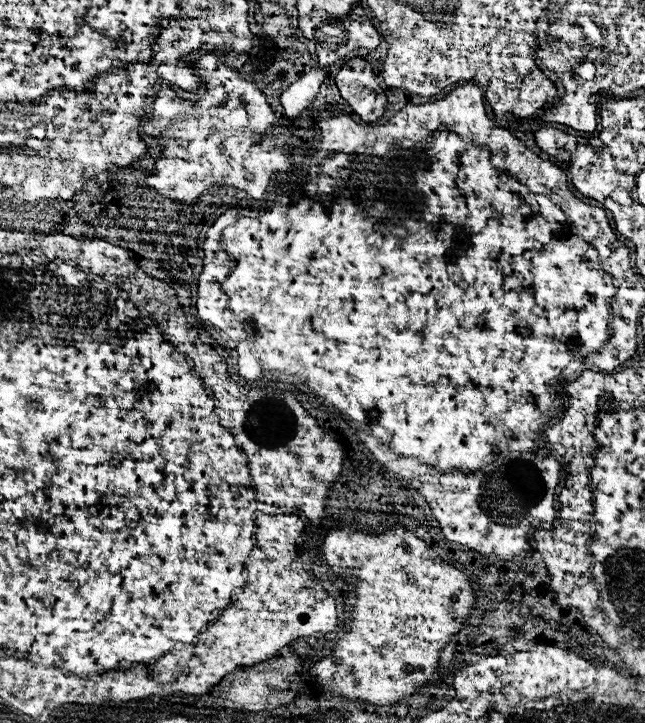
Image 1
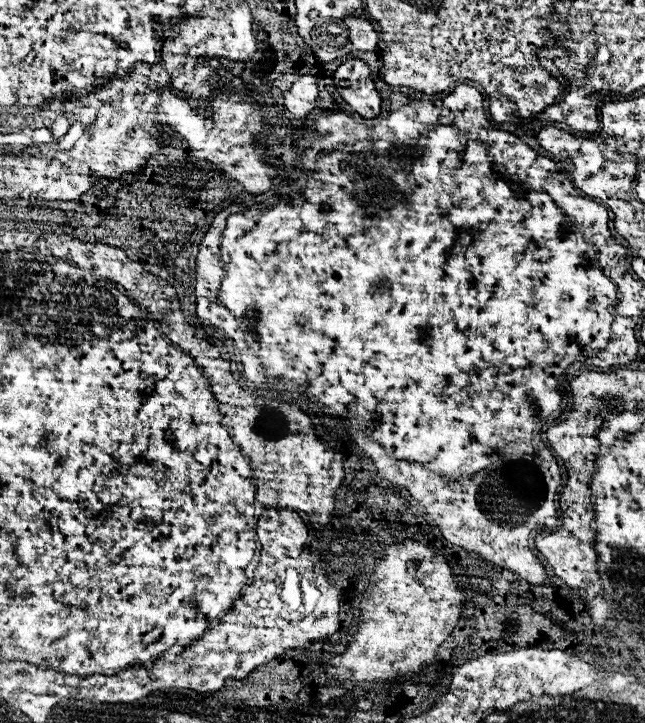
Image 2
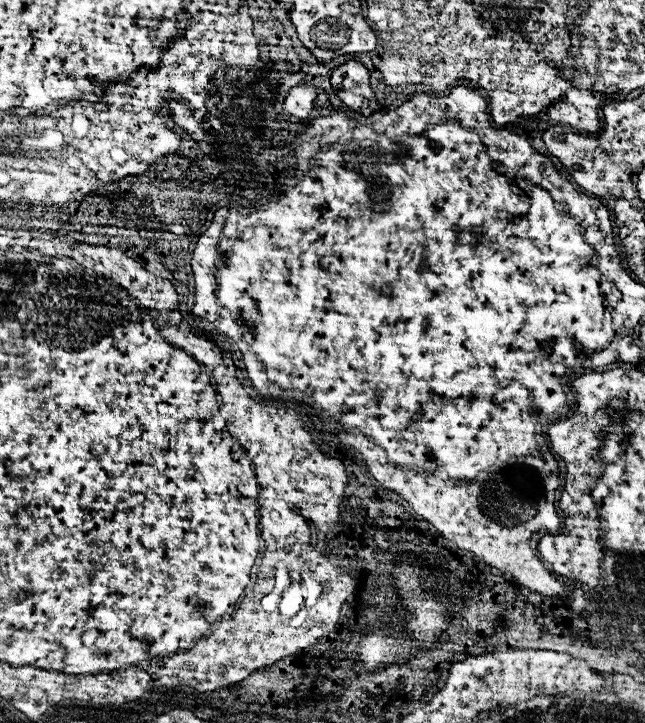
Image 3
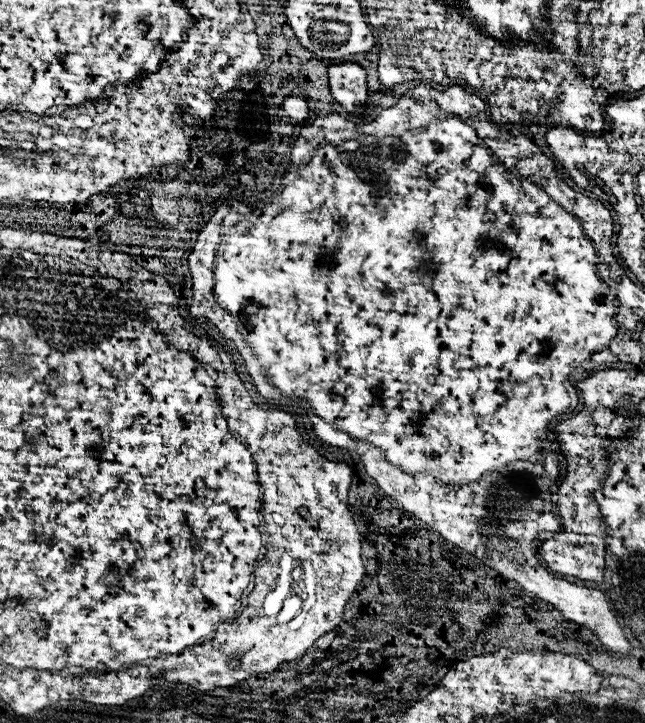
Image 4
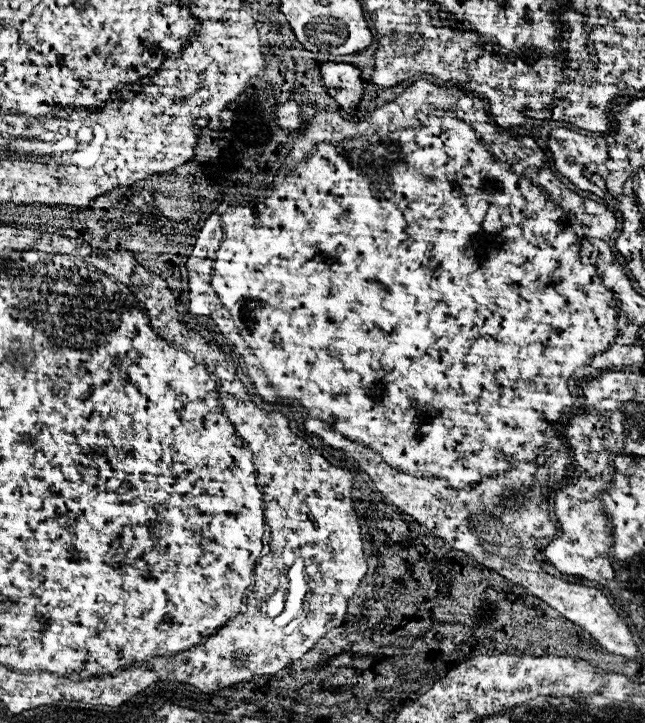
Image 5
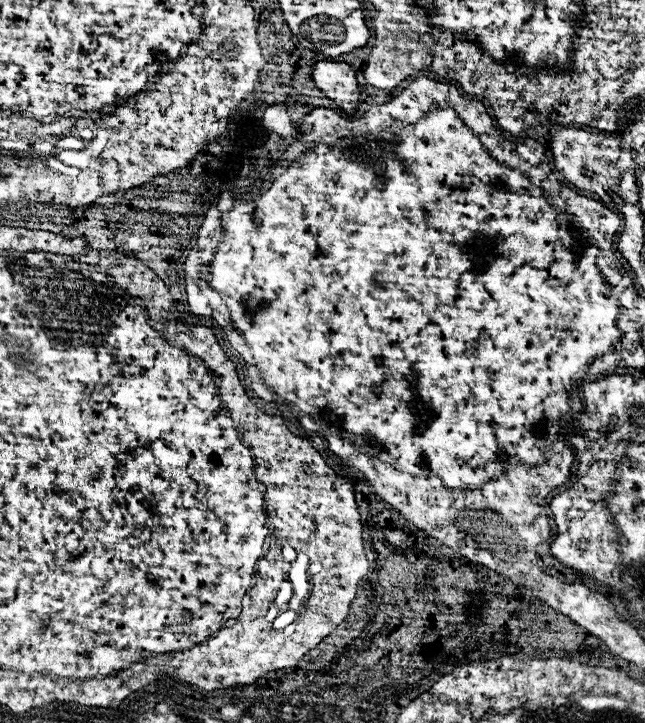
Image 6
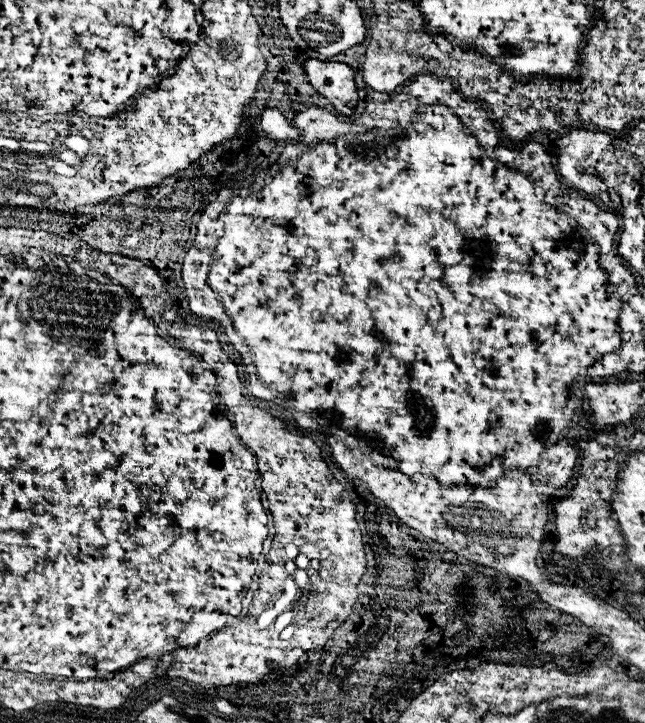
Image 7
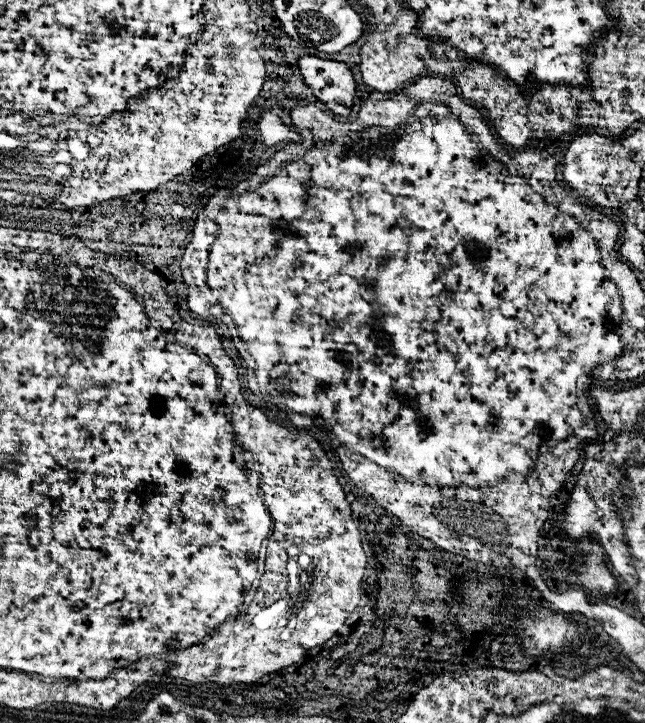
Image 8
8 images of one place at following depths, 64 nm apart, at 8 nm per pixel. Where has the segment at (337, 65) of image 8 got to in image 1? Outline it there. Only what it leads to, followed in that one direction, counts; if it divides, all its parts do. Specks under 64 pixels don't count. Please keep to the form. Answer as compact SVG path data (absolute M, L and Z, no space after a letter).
M350 58L338 72L336 86L342 98L364 122L376 122L384 116L388 104L386 94L378 86L374 72L364 58Z

